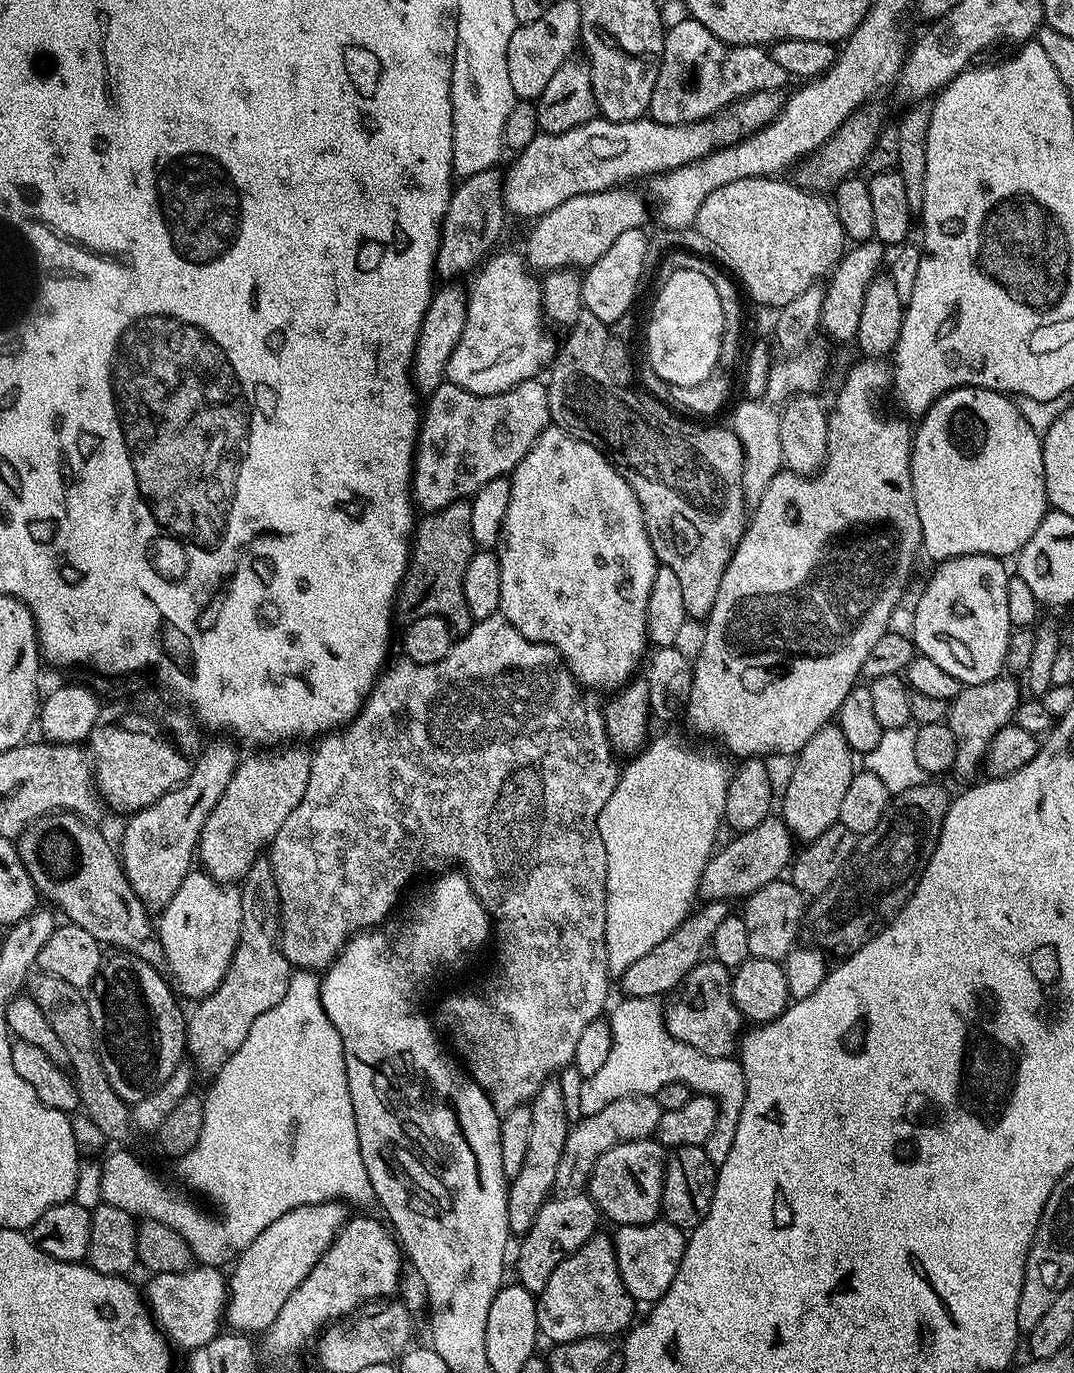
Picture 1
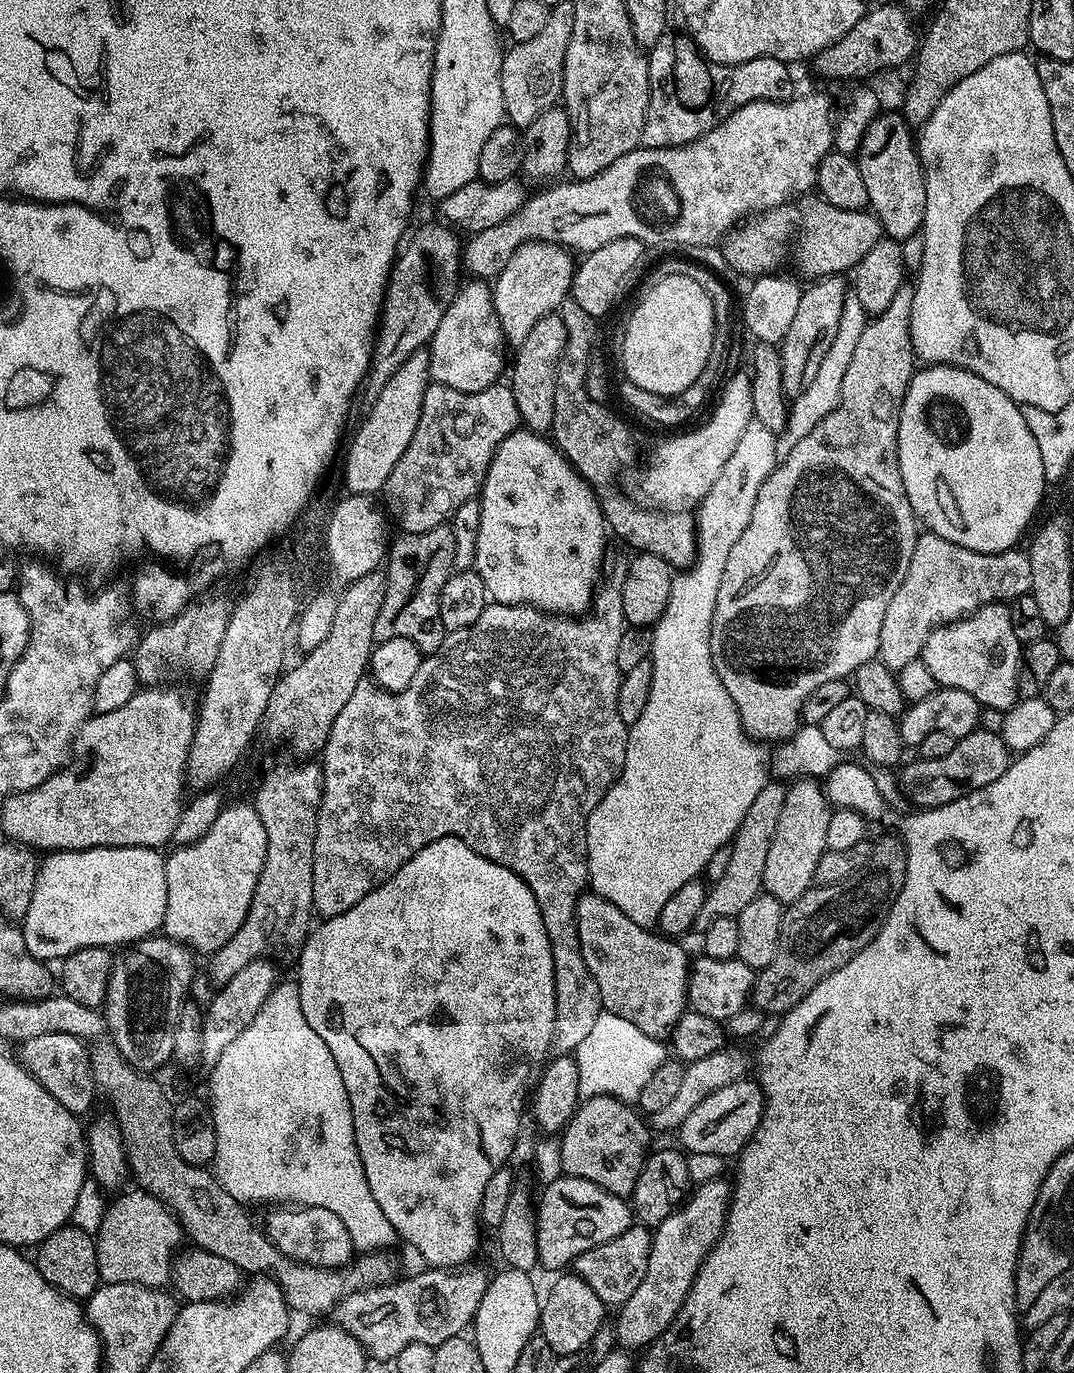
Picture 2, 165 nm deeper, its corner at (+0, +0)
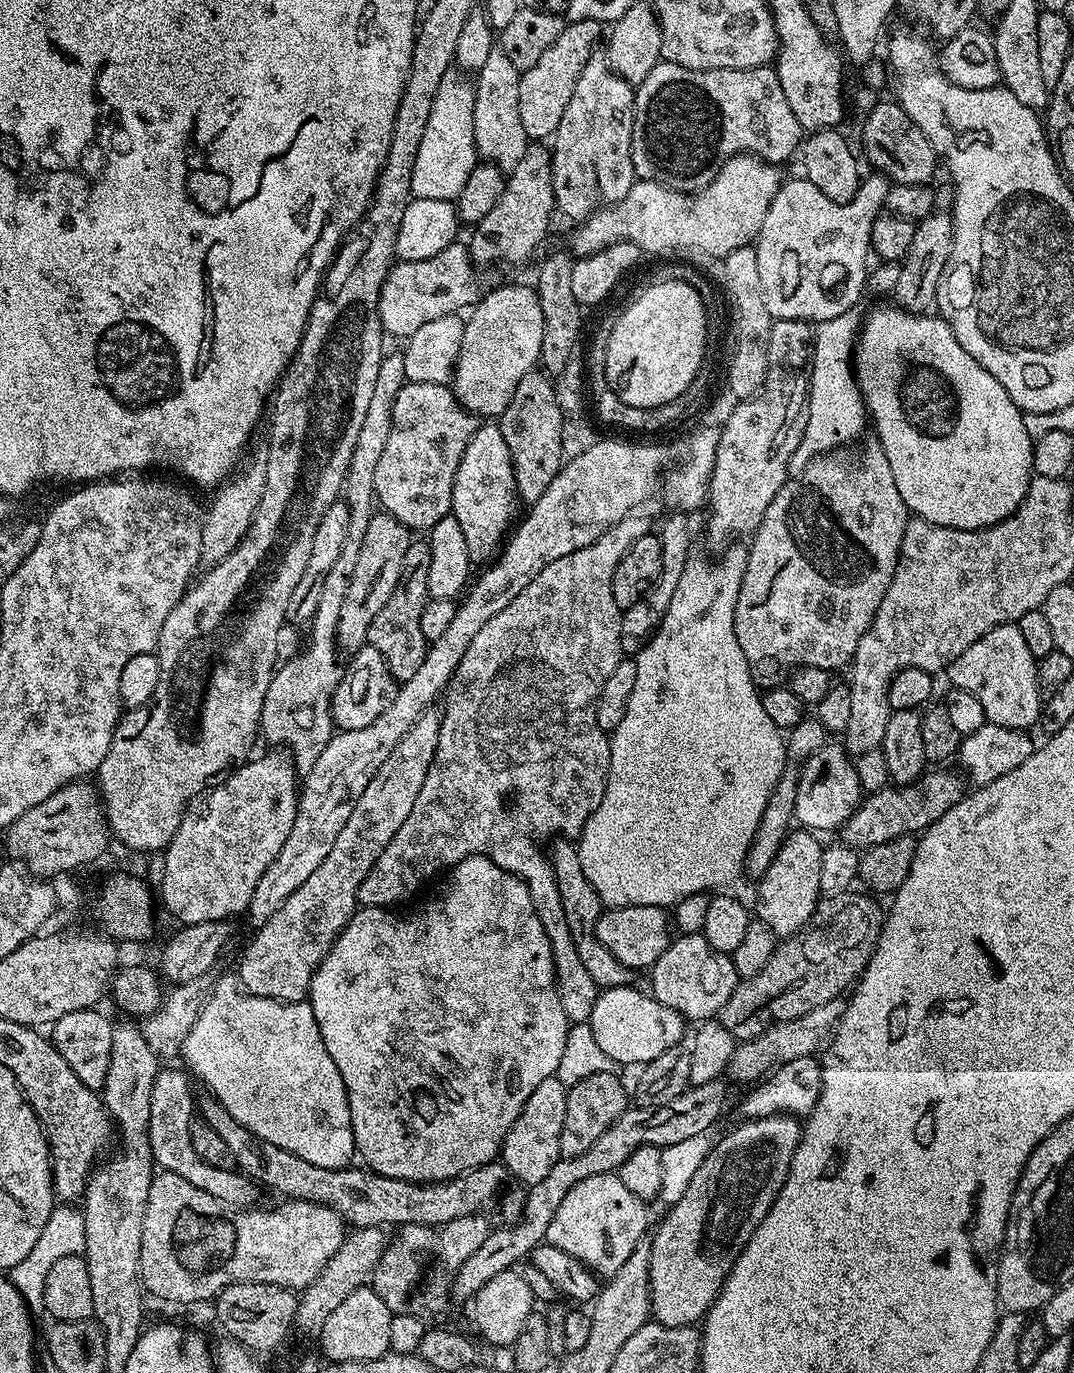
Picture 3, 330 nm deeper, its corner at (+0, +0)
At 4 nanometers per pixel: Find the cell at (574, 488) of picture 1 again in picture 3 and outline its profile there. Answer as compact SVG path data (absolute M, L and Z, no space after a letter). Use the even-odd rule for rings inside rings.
M495 423L485 424L488 424L485 428L483 425L477 429L464 451L452 491L451 515L455 516L458 526L462 526L468 552L476 562L491 561L497 555L513 527L512 515L518 505L516 474L513 472L512 456L506 439Z

